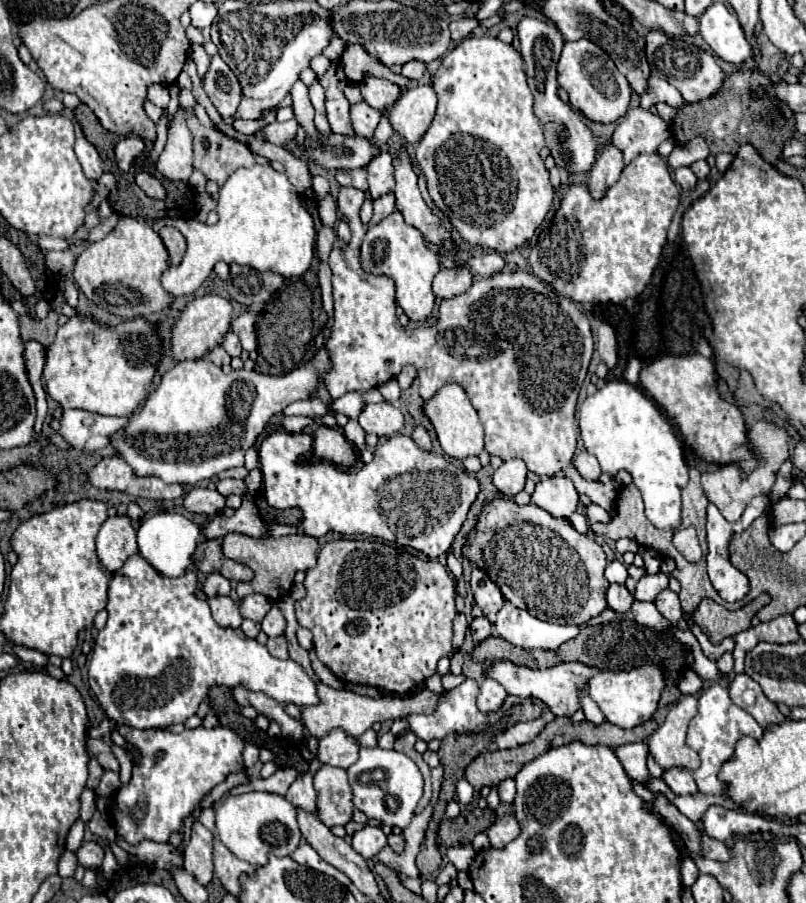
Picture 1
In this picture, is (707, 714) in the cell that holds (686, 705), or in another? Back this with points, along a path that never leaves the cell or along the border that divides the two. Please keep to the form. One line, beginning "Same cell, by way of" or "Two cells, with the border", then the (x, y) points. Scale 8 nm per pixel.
Two cells, with the border (693, 772), (700, 767), (701, 763), (698, 753), (686, 745), (686, 733), (692, 717), (698, 713), (699, 696)

